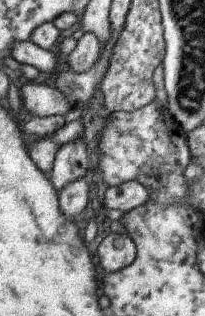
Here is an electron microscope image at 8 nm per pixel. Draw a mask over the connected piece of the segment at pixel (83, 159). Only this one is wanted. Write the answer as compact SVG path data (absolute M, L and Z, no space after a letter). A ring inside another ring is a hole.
M84 130L77 140L67 141L57 151L49 176L51 184L59 191L67 184L71 184L71 180L86 177L89 165L89 152L87 152Z

